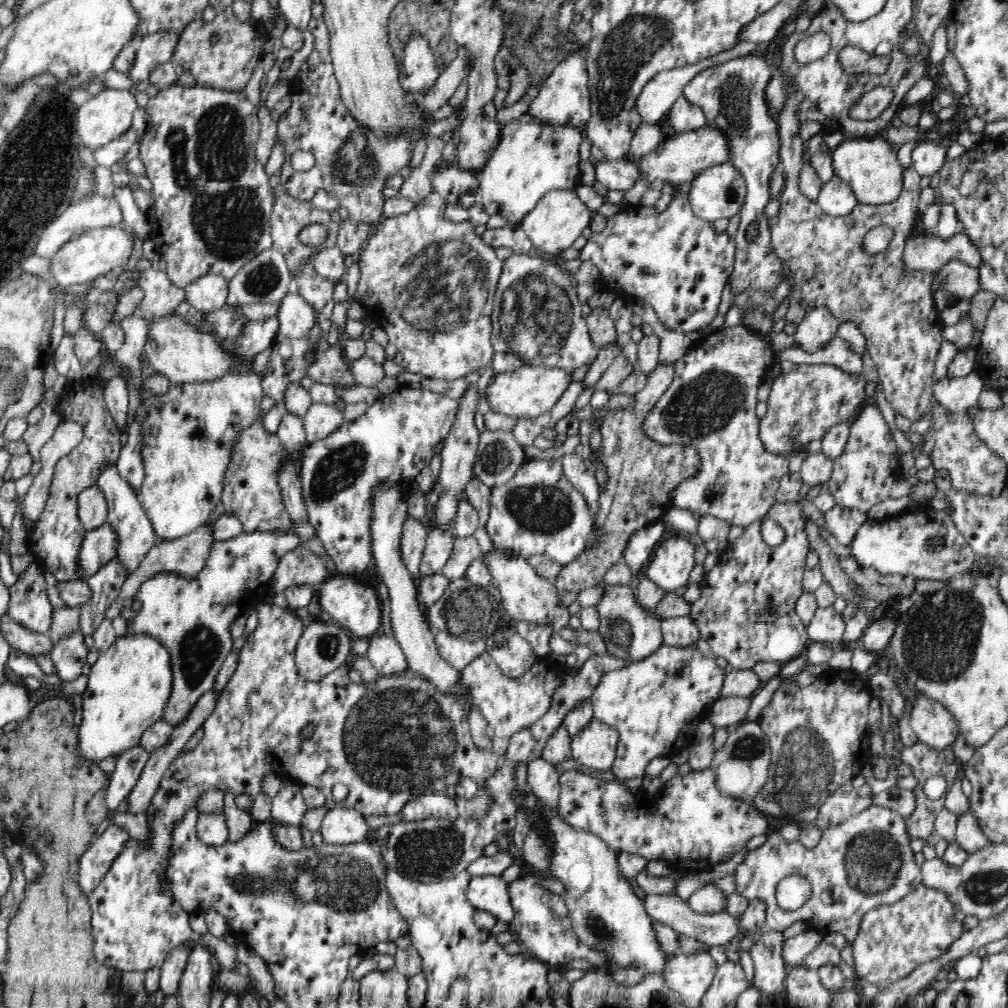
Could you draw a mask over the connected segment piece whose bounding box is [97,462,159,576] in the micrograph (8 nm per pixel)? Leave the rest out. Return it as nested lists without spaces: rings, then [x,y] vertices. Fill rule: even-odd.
[[[106,462],[104,466],[100,466],[100,472],[97,486],[102,490],[107,500],[107,522],[112,526],[112,530],[115,530],[118,541],[115,558],[119,560],[122,566],[125,566],[127,576],[130,576],[138,568],[138,564],[140,564],[145,554],[148,554],[148,551],[159,540],[148,515],[144,512],[138,500],[139,494],[132,489],[132,486],[126,480],[120,477],[116,463]]]

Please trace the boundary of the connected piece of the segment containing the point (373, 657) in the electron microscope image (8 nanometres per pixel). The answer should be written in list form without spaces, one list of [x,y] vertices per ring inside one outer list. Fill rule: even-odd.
[[[374,634],[368,638],[368,641],[368,650],[365,655],[376,668],[379,676],[402,674],[404,670],[409,669],[404,651],[394,637]]]

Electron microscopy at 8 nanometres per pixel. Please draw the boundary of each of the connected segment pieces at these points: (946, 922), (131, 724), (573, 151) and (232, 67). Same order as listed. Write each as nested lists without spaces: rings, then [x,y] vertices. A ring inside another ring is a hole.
[[[923,883],[898,902],[881,903],[868,910],[851,942],[856,961],[855,976],[859,975],[883,989],[891,982],[907,977],[926,962],[942,958],[964,932],[954,914],[954,903],[948,894]]]
[[[130,632],[132,636],[124,636],[124,638],[118,638],[112,642],[112,646],[104,650],[98,651],[96,662],[91,666],[92,671],[88,674],[88,684],[86,691],[82,694],[82,722],[78,729],[78,747],[80,747],[80,756],[84,756],[84,759],[88,759],[91,762],[102,762],[105,758],[114,757],[118,759],[128,749],[139,746],[142,736],[145,730],[163,719],[164,709],[168,704],[170,694],[172,694],[172,682],[174,682],[174,676],[172,676],[171,668],[171,655],[167,651],[167,646],[163,645],[158,638],[155,638],[152,634],[144,634],[144,632]]]
[[[523,114],[501,127],[500,142],[494,148],[488,162],[481,169],[479,190],[482,206],[490,218],[500,218],[504,223],[520,224],[524,216],[552,190],[575,190],[581,183],[580,144],[584,131],[570,126],[567,122],[550,123],[532,114]]]
[[[232,7],[219,8],[211,22],[194,21],[179,32],[179,42],[175,46],[172,62],[180,62],[184,71],[194,76],[196,83],[218,90],[243,92],[252,74],[256,74],[256,66],[260,66],[261,58],[266,53],[261,41],[261,22],[254,18],[242,23],[232,11]],[[218,36],[219,40],[212,44],[210,38]]]

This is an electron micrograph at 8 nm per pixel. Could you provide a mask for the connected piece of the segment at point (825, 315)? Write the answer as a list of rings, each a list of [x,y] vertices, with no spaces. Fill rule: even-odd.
[[[826,306],[808,310],[797,325],[795,343],[807,354],[825,348],[837,336],[838,328],[841,326]]]

